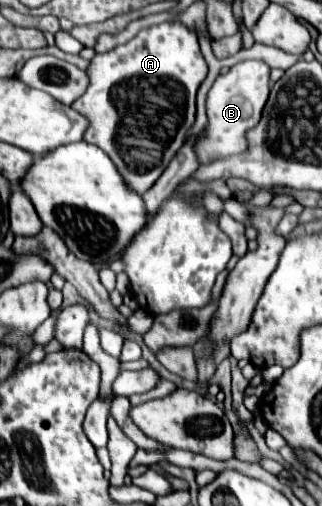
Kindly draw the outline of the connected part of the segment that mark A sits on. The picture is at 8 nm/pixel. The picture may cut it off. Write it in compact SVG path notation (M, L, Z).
M161 23L139 31L129 43L109 53L97 53L89 69L89 87L71 107L89 121L83 141L101 147L115 163L133 193L143 195L167 169L173 155L181 149L187 129L195 121L195 93L207 77L207 63L201 55L197 35L179 23Z

